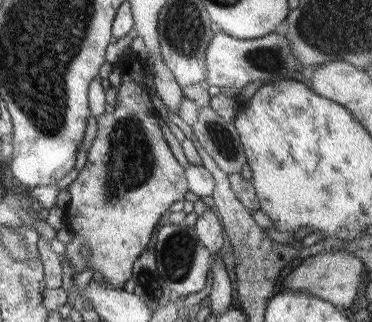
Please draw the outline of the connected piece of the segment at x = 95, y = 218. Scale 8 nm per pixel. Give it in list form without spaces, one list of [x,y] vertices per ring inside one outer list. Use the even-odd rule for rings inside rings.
[[[132,59],[123,61],[123,71],[119,70],[114,78],[117,95],[113,113],[103,111],[103,93],[99,89],[93,89],[93,97],[89,97],[89,112],[91,111],[90,115],[97,122],[97,133],[87,150],[87,160],[82,171],[79,171],[75,180],[66,187],[70,199],[63,213],[64,225],[72,234],[72,239],[65,244],[64,256],[73,268],[73,275],[78,275],[88,267],[101,273],[106,285],[121,289],[131,275],[133,262],[146,251],[160,215],[163,215],[172,203],[182,200],[183,194],[188,190],[183,168],[173,158],[159,129],[159,116],[148,97],[144,69],[142,62]],[[82,247],[88,249],[85,259],[81,257]]]

